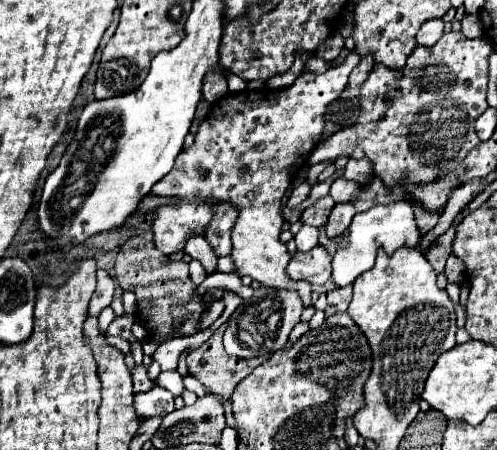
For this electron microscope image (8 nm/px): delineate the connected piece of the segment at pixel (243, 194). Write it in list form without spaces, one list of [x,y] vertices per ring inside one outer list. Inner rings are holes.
[[[349,53],[341,65],[329,67],[321,75],[303,73],[291,87],[261,91],[245,89],[225,95],[211,105],[209,117],[199,125],[195,143],[179,153],[171,173],[155,183],[151,191],[159,197],[215,197],[217,201],[237,207],[239,219],[231,233],[231,257],[235,259],[237,273],[249,275],[265,287],[295,289],[305,307],[313,305],[311,283],[293,281],[285,271],[291,255],[287,245],[279,241],[283,225],[281,199],[319,143],[327,105],[343,93],[347,77],[359,61],[361,57],[357,53]]]

